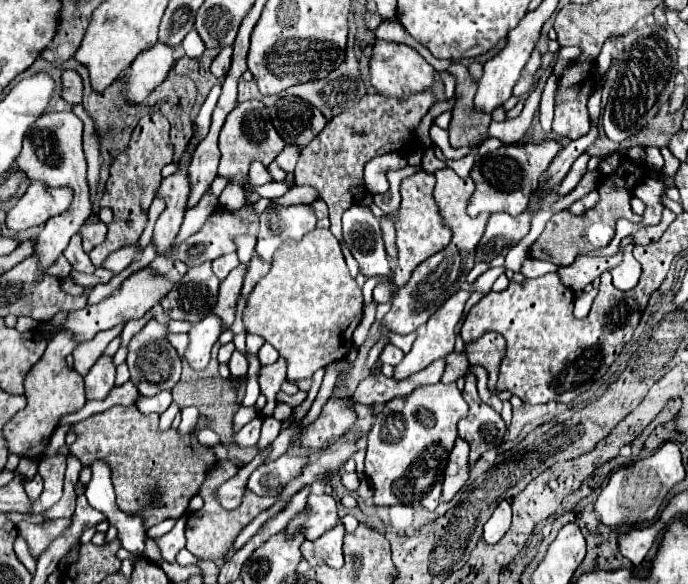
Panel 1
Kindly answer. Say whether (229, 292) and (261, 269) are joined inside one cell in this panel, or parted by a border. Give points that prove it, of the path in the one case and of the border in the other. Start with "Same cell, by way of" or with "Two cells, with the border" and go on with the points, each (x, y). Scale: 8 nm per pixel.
Two cells, with the border (240, 295), (243, 287), (243, 282), (245, 279), (245, 274), (248, 270), (248, 264)

